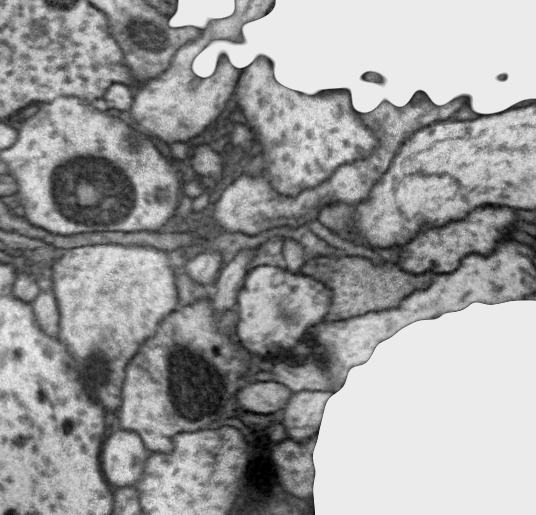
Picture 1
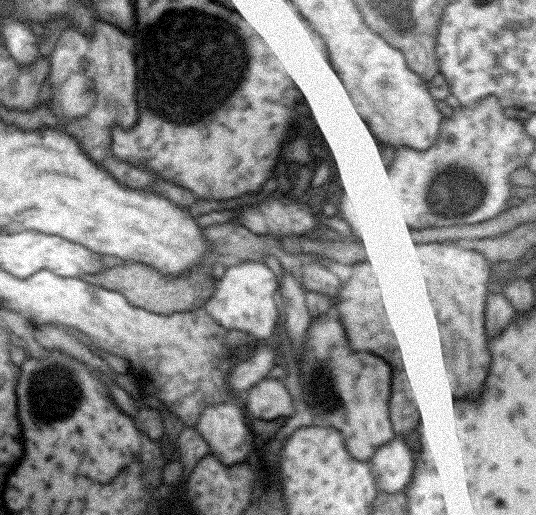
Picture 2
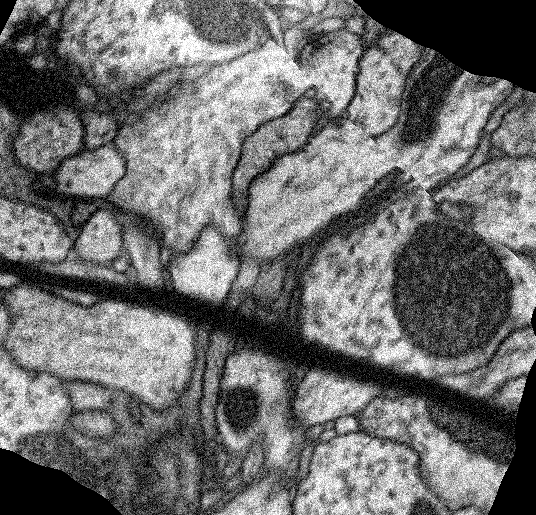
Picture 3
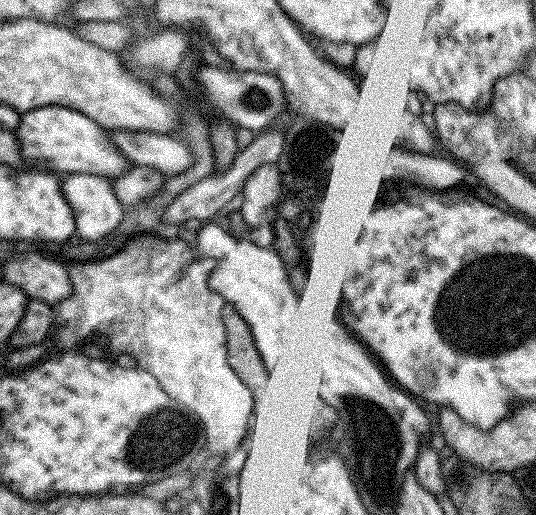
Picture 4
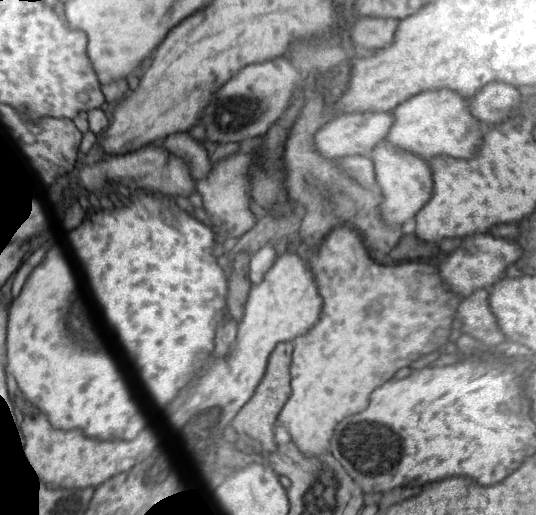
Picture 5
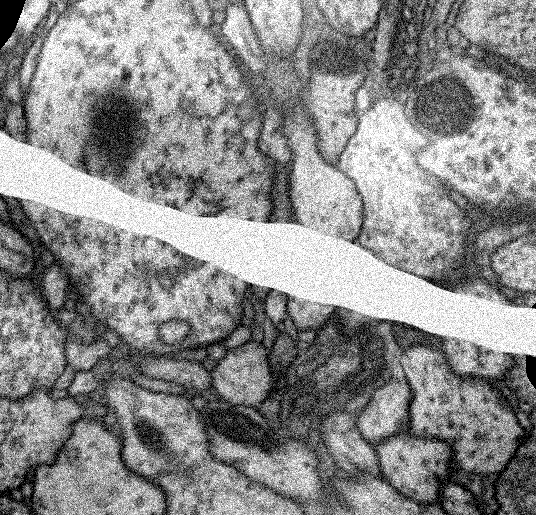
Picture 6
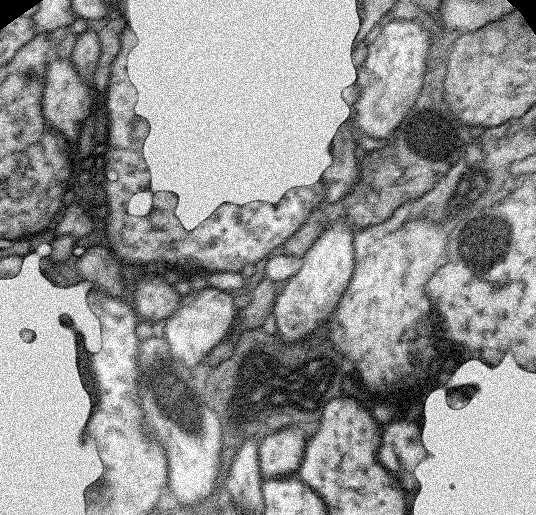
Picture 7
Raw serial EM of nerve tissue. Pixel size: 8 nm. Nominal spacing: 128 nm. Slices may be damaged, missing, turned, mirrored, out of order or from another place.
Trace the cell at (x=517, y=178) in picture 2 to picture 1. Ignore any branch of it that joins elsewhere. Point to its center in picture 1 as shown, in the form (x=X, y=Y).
(x=7, y=187)

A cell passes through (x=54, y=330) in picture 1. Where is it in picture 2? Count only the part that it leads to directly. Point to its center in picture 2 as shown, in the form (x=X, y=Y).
(x=499, y=313)

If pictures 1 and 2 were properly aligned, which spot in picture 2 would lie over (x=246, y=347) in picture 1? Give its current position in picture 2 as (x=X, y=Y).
(x=270, y=342)

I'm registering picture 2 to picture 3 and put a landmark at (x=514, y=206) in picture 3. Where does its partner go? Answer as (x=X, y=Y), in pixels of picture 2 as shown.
(x=94, y=61)

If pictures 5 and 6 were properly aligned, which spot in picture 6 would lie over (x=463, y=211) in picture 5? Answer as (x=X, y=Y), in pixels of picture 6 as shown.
(x=439, y=384)

